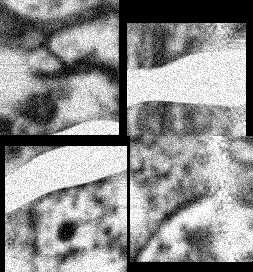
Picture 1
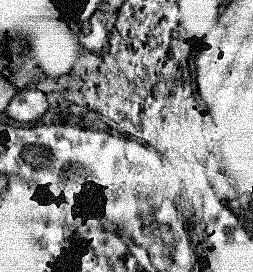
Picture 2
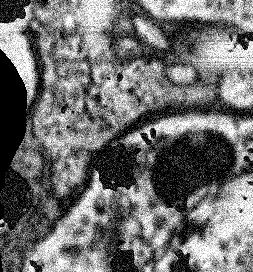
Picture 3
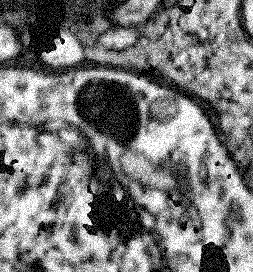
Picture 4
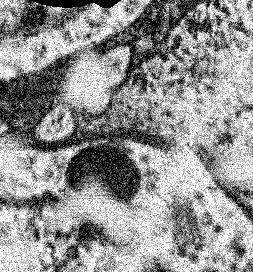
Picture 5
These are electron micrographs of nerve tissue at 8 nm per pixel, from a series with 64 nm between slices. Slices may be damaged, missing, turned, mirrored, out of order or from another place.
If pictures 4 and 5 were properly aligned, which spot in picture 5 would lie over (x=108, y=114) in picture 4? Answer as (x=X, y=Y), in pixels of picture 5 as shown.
(x=104, y=180)

